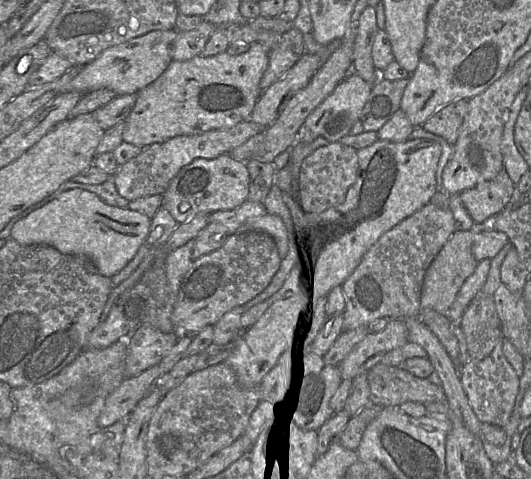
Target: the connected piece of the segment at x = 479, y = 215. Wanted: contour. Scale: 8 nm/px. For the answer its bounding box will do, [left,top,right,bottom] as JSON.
[459,170,515,224]

